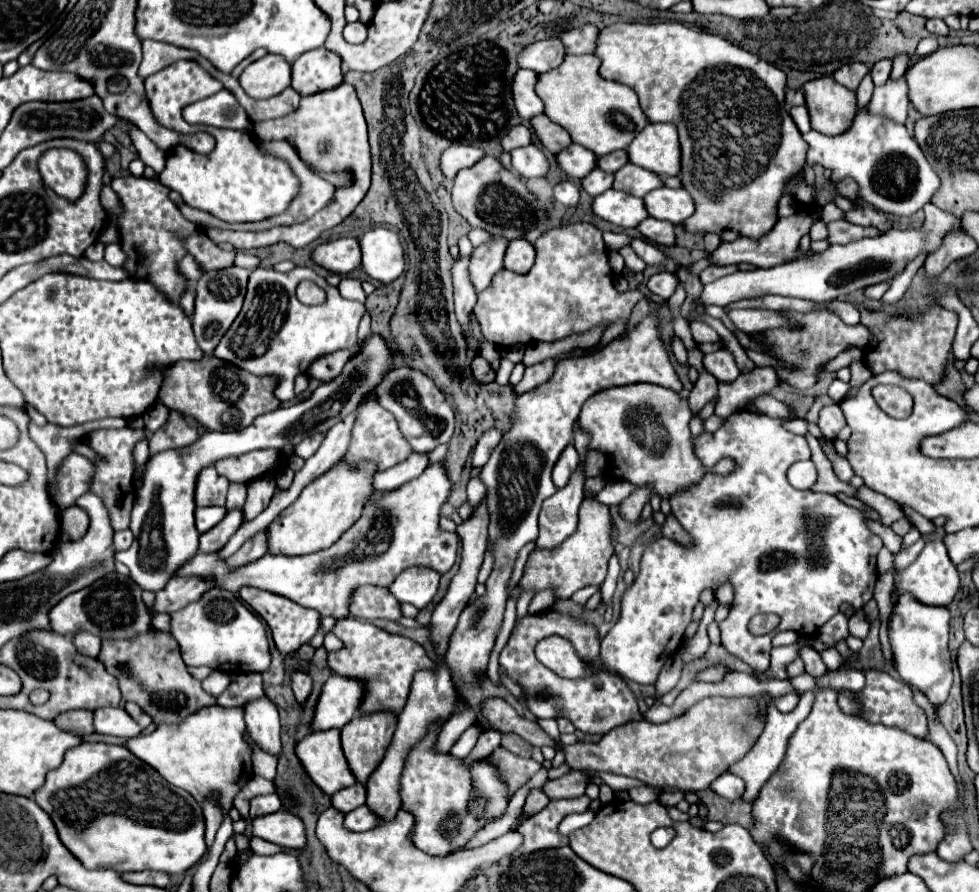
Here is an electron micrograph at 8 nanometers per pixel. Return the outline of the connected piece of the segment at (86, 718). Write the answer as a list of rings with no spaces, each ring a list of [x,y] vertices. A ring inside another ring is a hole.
[[[70,710],[60,714],[54,722],[56,726],[68,730],[68,732],[76,732],[80,736],[84,734],[92,734],[94,732],[94,724],[92,724],[94,712],[92,710]]]

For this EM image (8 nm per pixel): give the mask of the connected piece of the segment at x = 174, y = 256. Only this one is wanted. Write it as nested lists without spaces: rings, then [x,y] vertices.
[[[118,176],[112,178],[112,190],[118,194],[118,198],[124,204],[124,214],[118,218],[112,218],[112,222],[118,224],[120,230],[120,246],[128,254],[126,268],[132,272],[132,246],[136,252],[136,270],[132,272],[134,278],[150,280],[156,286],[160,286],[172,302],[180,300],[180,294],[186,288],[186,280],[178,272],[178,260],[186,256],[184,244],[180,238],[188,236],[188,232],[194,232],[196,226],[192,226],[176,208],[176,204],[168,198],[168,188],[160,182],[148,180],[144,176]]]

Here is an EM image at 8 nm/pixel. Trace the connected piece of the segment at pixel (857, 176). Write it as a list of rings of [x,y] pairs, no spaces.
[[[868,106],[860,110],[848,134],[828,138],[810,130],[804,134],[804,140],[808,148],[824,148],[824,168],[832,168],[828,178],[830,186],[836,186],[844,178],[852,178],[858,184],[858,196],[884,214],[912,216],[922,210],[940,188],[938,174],[932,170],[918,142],[906,132],[904,124],[870,114]]]

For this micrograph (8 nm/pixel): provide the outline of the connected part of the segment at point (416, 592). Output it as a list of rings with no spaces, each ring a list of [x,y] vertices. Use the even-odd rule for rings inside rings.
[[[426,566],[406,568],[390,586],[390,592],[398,602],[414,604],[416,608],[426,608],[434,598],[440,582],[440,574]]]

